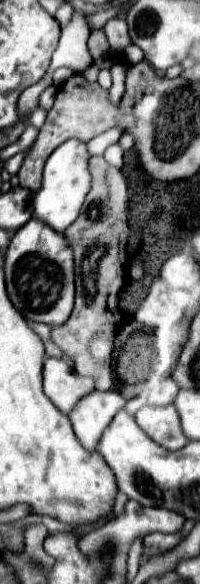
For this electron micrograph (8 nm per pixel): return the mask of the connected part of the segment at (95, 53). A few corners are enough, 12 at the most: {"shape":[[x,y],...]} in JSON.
{"shape":[[102,28],[90,32],[88,50],[98,58],[108,50]]}

